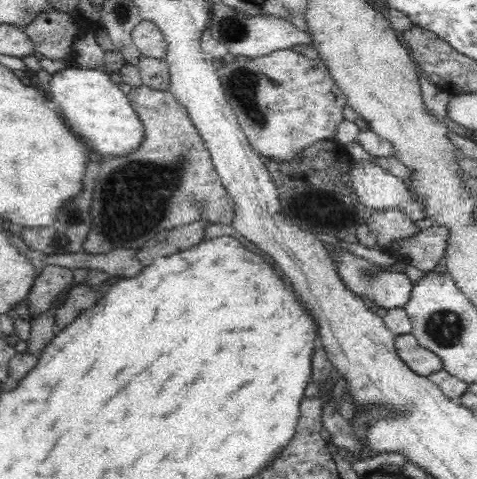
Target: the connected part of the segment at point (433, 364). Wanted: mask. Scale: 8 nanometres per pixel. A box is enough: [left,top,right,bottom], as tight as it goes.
[394,332,442,377]

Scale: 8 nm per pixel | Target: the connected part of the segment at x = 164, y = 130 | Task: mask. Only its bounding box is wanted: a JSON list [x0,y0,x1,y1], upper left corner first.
[82,84,234,255]

